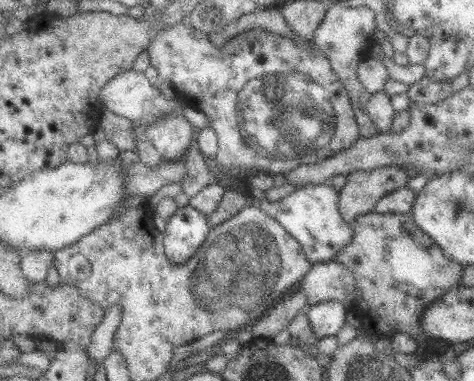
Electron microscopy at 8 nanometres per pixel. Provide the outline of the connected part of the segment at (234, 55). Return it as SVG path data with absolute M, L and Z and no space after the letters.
M181 22L169 27L158 27L156 30L158 32L145 49L150 57L150 65L156 69L159 80L165 79L170 82L175 97L182 99L181 103L207 117L218 142L213 160L219 167L250 170L249 147L243 143L239 133L235 101L237 101L237 93L249 79L265 73L283 73L283 71L295 69L299 73L309 75L315 83L319 83L329 91L331 95L329 99L337 115L337 125L329 145L317 151L317 161L321 162L330 155L349 148L359 139L357 123L355 123L346 89L338 76L333 73L328 59L312 42L308 46L305 41L299 45L289 36L280 36L271 33L267 28L255 26L239 31L239 34L227 39L221 47L217 47L209 42L206 33L190 25L185 26Z

